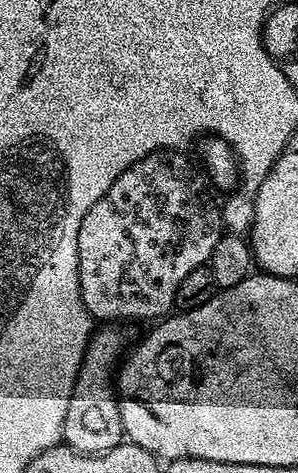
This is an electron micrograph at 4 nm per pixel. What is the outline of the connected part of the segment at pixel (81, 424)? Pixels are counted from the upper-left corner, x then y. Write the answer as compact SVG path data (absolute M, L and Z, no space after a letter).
M105 327L102 328L105 330L99 332L96 330L90 336L72 391L72 399L67 405L62 438L67 445L80 453L109 452L116 445L122 444L125 437L125 428L117 406L118 394L115 392L111 378L126 352L127 344L125 345L124 339L121 338L120 331L113 328L117 327Z

